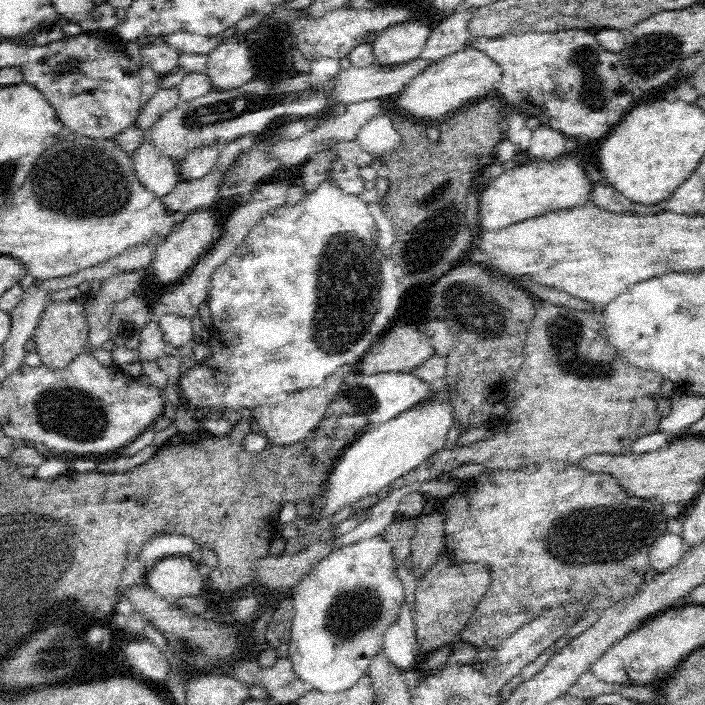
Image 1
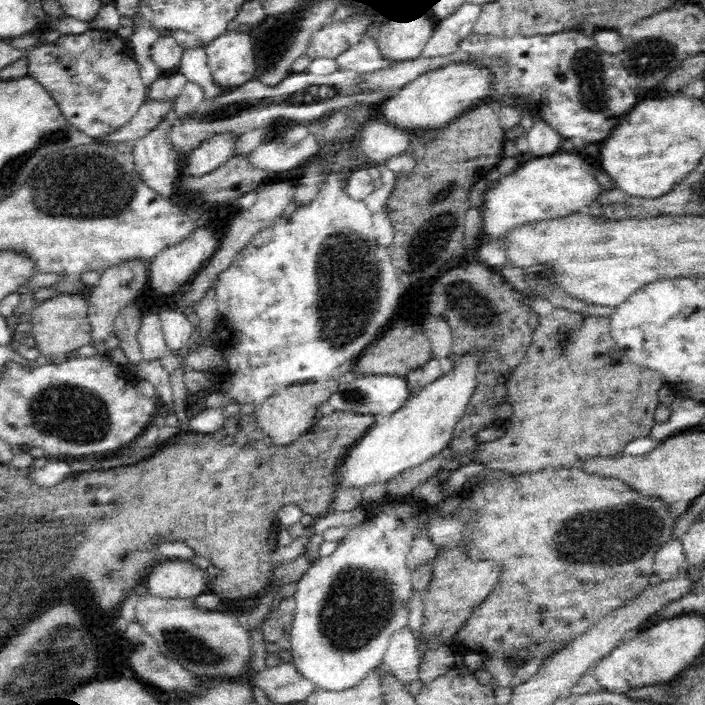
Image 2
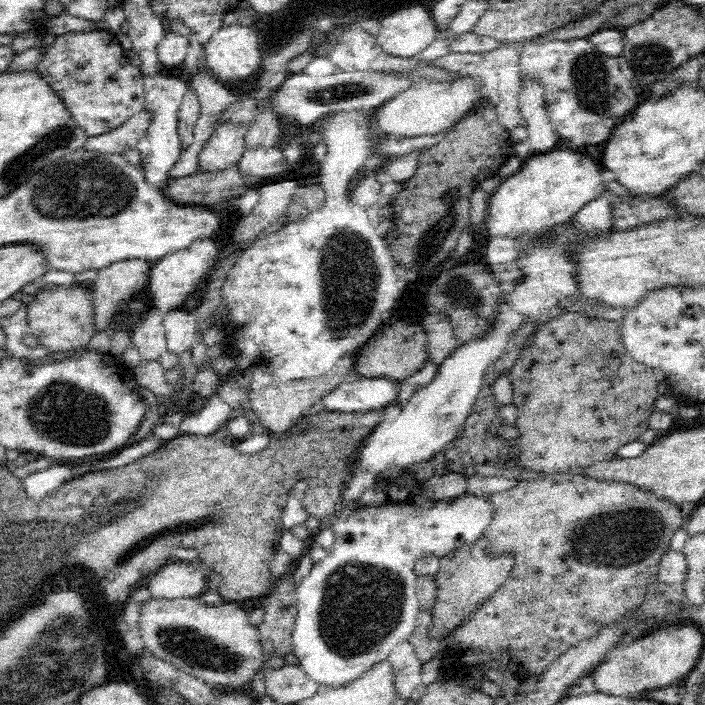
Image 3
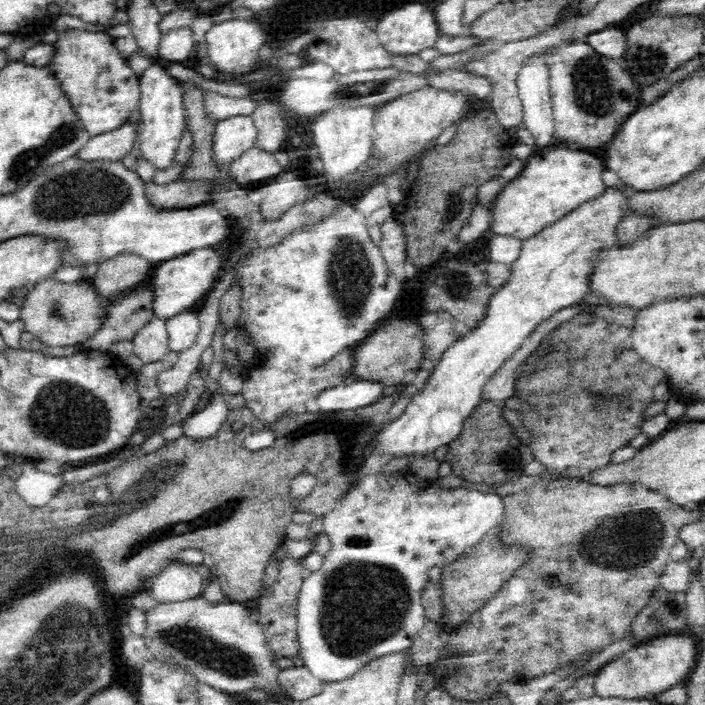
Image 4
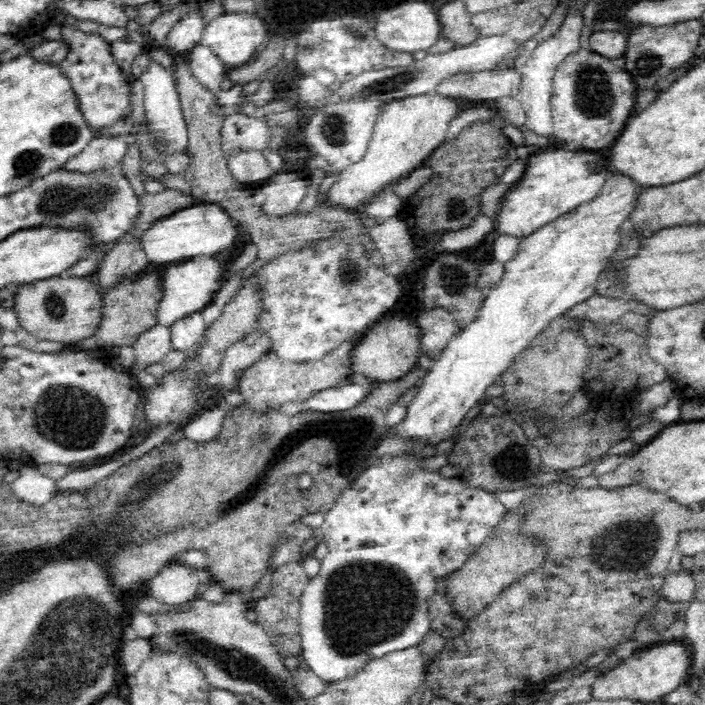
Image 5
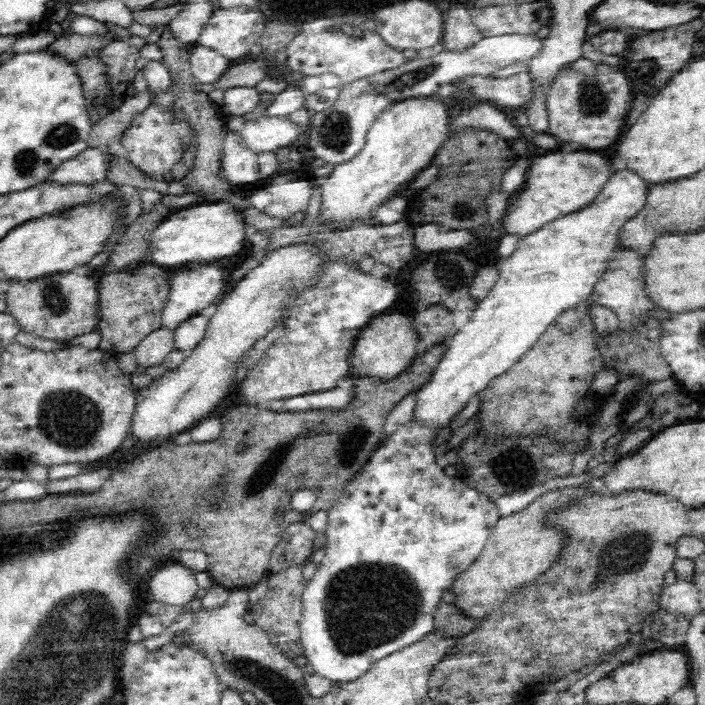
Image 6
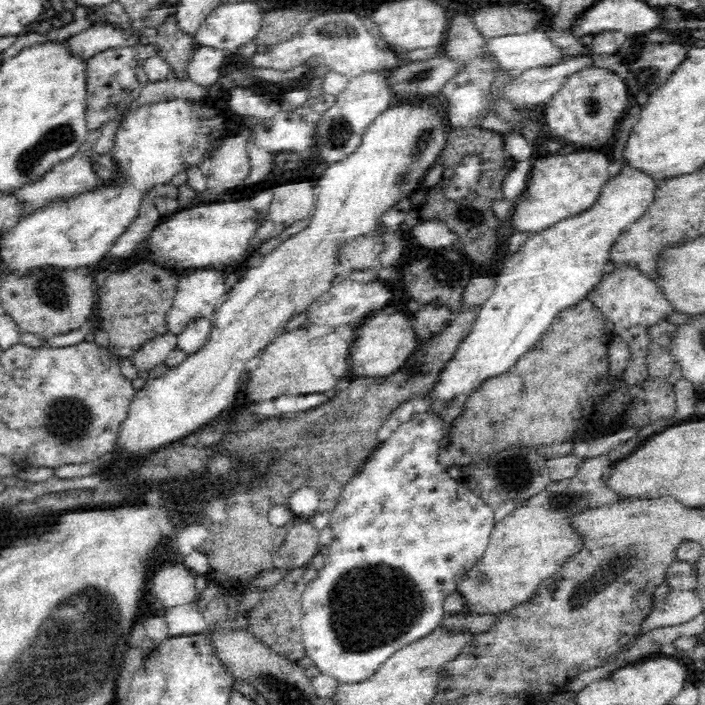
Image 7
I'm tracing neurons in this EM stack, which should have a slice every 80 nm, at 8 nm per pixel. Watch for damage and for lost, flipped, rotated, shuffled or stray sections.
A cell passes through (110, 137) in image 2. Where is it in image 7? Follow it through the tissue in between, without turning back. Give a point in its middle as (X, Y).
(76, 175)

